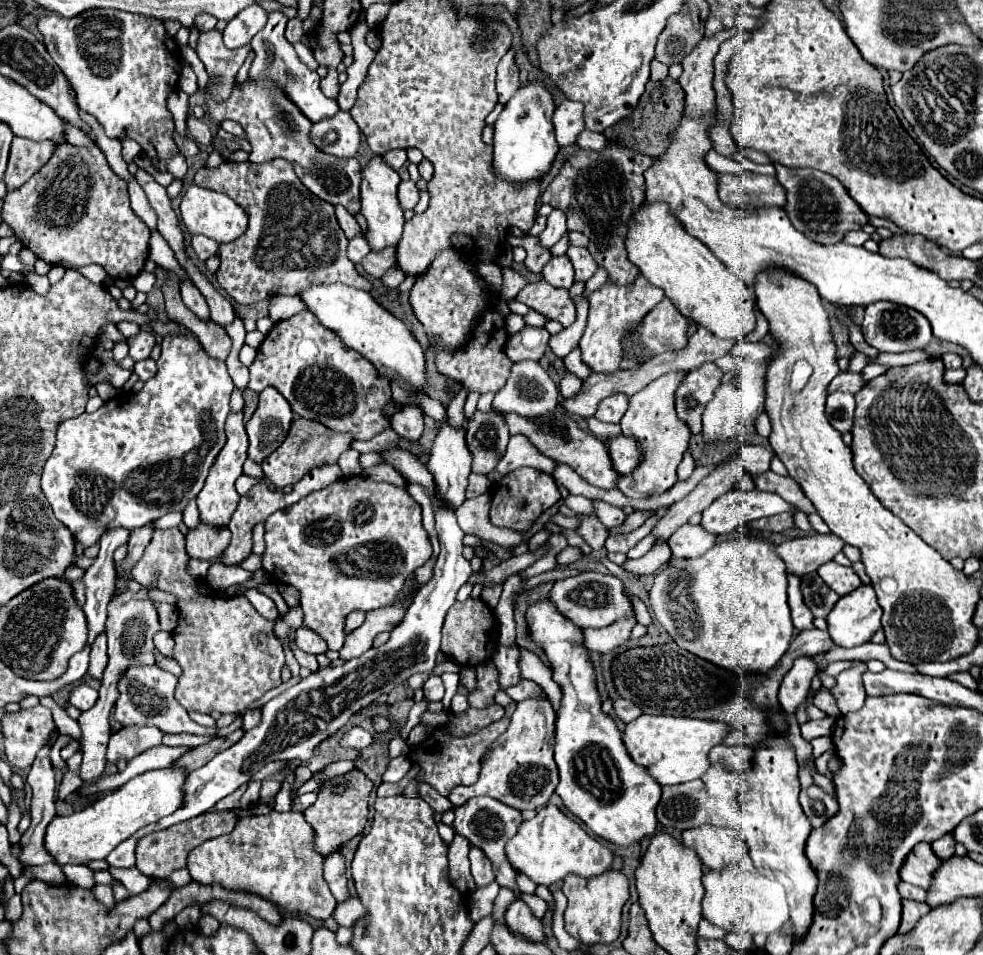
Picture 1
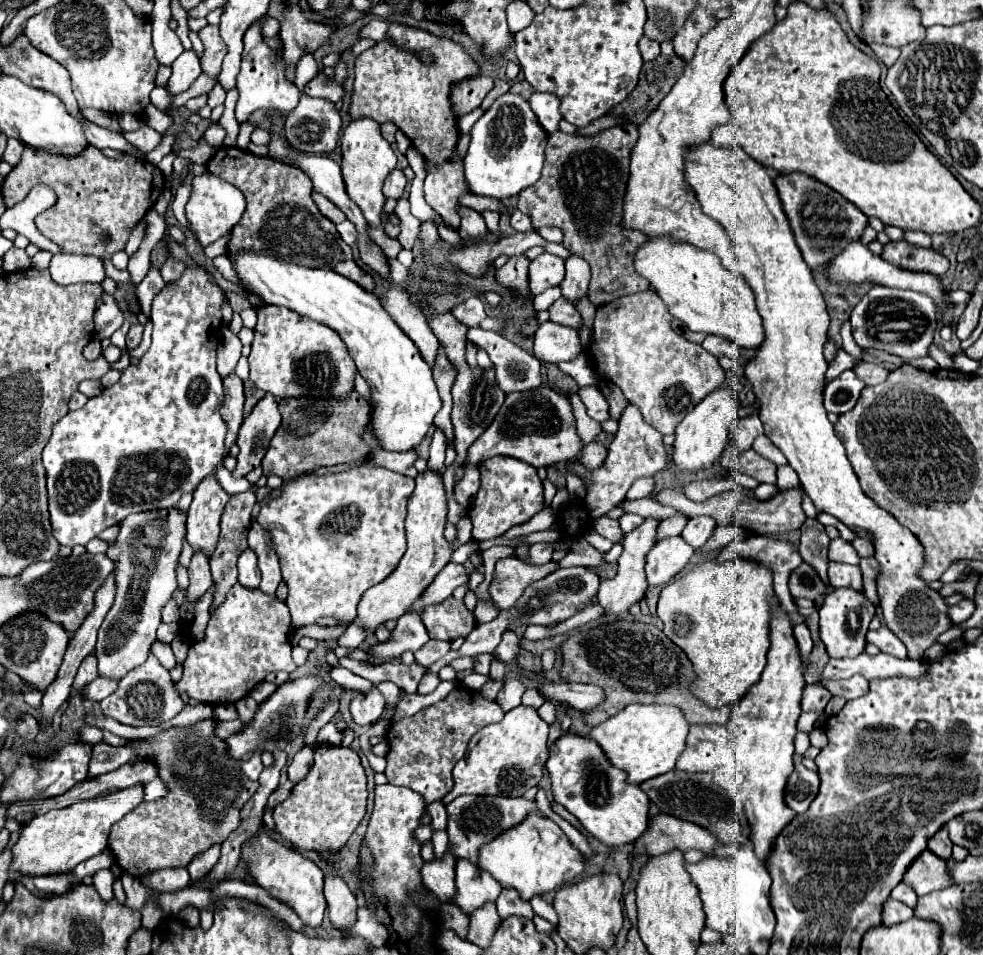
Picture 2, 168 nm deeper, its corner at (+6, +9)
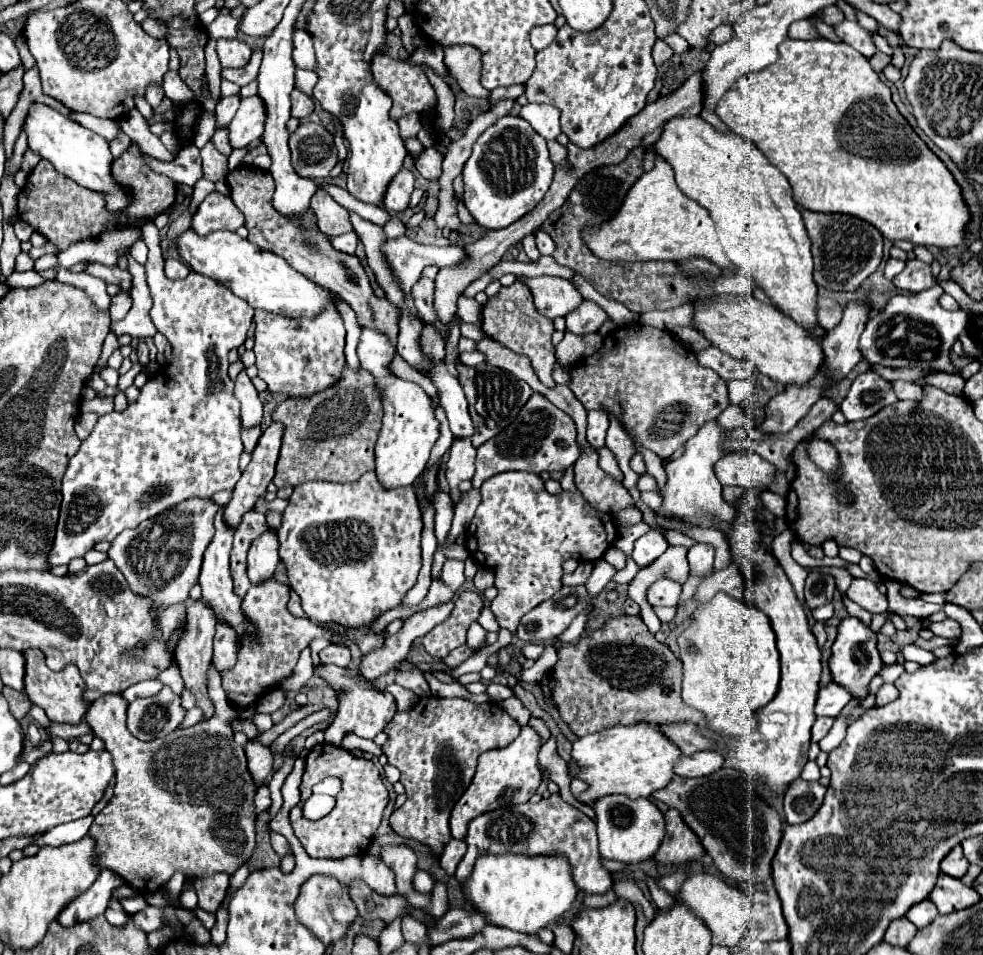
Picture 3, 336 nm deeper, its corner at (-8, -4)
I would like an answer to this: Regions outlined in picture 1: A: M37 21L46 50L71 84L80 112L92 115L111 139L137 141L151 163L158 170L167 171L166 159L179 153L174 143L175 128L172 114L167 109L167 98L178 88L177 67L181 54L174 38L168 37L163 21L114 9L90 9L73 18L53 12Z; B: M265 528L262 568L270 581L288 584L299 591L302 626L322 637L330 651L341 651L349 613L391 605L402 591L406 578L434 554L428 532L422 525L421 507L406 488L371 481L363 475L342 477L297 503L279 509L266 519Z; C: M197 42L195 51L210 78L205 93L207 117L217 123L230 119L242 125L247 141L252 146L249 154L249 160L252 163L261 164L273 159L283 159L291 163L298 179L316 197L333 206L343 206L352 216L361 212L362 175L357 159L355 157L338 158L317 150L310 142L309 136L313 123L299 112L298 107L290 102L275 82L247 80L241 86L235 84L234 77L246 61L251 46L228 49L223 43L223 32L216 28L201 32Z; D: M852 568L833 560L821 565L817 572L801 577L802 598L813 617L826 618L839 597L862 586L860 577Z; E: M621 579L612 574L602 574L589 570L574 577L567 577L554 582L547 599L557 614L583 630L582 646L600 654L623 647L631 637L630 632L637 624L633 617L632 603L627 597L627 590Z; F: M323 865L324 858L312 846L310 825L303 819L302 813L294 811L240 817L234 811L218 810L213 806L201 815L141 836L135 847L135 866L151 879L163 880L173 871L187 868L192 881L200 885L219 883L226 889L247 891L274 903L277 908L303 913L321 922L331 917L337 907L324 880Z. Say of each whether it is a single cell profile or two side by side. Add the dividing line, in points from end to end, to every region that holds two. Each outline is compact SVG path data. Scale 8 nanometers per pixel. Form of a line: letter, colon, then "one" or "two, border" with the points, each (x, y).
A: one
B: one
C: two, border (235, 84), (229, 97), (220, 102), (216, 102), (209, 95), (207, 89)
D: two, border (817, 571), (823, 582), (839, 596)
E: two, border (632, 616), (620, 616), (605, 626), (589, 627), (583, 630)
F: two, border (240, 817), (235, 827), (228, 833), (209, 838), (196, 846), (187, 855), (187, 867)

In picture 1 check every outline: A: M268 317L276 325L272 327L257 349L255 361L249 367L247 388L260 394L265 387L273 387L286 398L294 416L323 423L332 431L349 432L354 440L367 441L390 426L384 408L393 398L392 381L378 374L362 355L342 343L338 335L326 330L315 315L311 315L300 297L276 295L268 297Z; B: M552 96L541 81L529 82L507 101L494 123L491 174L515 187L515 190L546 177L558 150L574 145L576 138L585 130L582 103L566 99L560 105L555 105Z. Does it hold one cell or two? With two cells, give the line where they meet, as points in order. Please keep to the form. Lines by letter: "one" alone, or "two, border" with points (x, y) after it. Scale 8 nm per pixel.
A: two, border (306, 310), (299, 310), (292, 316), (275, 323)
B: two, border (555, 105), (550, 121), (553, 126), (555, 141), (560, 147)

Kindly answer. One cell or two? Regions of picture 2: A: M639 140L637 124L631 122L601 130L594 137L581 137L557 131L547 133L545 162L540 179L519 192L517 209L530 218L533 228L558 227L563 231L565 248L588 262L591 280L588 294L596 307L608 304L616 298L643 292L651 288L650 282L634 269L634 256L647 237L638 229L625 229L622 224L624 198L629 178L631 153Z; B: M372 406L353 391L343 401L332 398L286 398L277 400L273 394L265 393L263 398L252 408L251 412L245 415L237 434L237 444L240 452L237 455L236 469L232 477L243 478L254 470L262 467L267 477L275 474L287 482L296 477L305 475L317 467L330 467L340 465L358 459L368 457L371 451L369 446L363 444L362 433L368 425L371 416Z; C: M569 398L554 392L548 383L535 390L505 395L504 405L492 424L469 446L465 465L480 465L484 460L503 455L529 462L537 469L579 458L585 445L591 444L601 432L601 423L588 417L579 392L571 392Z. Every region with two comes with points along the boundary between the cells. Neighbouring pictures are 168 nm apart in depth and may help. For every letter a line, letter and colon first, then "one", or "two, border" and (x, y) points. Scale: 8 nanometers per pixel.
A: one
B: two, border (278, 400), (280, 423), (269, 441), (269, 445), (260, 462), (261, 465)
C: two, border (569, 399), (575, 419), (576, 432), (585, 444)

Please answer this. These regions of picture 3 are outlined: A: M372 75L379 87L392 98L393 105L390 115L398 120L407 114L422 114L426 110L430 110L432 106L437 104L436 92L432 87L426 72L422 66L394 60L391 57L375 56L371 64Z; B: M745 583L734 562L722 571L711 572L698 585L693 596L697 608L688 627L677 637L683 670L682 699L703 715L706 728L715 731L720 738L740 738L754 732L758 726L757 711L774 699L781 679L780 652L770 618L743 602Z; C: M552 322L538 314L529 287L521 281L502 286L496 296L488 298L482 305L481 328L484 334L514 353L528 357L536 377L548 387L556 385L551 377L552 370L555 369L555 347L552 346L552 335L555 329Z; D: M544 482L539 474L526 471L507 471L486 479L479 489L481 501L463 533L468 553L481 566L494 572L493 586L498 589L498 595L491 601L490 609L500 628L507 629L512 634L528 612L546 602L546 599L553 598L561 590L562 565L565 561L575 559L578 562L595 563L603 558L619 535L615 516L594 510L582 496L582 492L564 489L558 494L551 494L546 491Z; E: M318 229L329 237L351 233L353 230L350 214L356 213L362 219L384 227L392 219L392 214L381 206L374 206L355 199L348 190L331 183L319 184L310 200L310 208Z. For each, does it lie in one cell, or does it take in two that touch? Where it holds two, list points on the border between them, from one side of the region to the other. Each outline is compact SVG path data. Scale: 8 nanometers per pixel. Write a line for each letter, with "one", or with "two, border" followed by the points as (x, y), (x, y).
A: one
B: two, border (742, 601), (721, 591), (704, 604), (697, 606)
C: one
D: one
E: two, border (319, 186), (327, 191), (348, 212)

